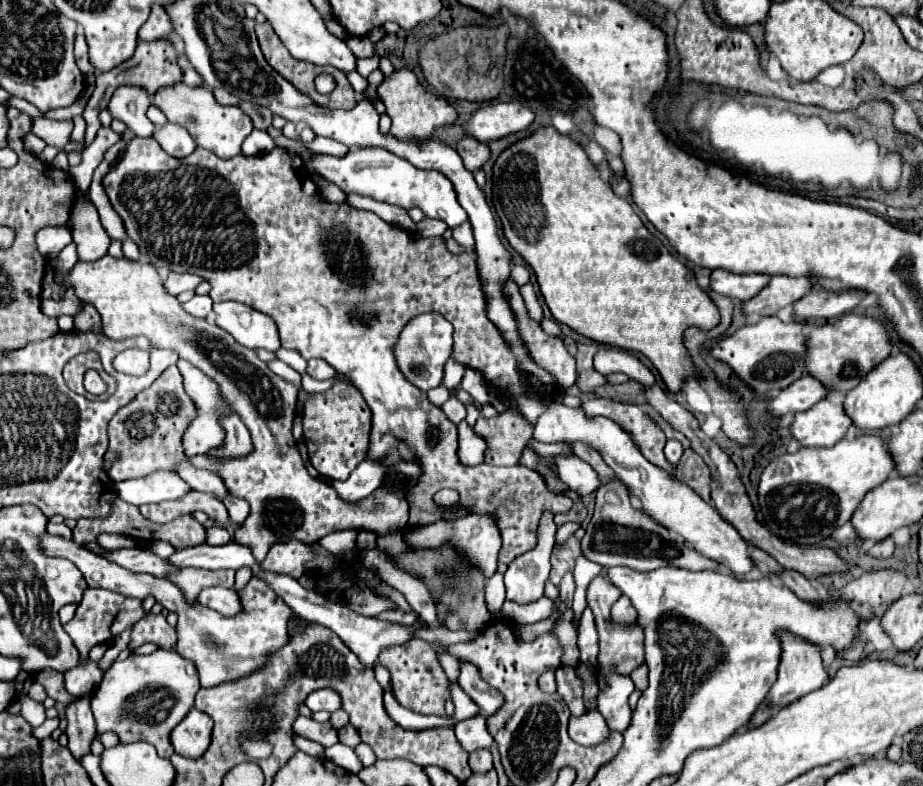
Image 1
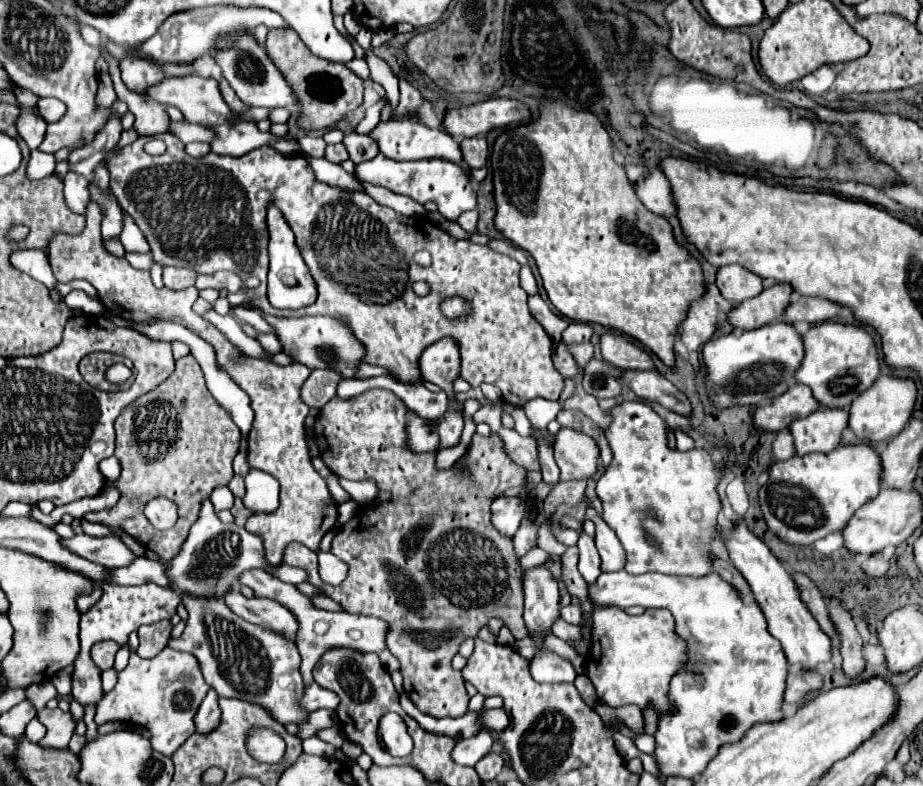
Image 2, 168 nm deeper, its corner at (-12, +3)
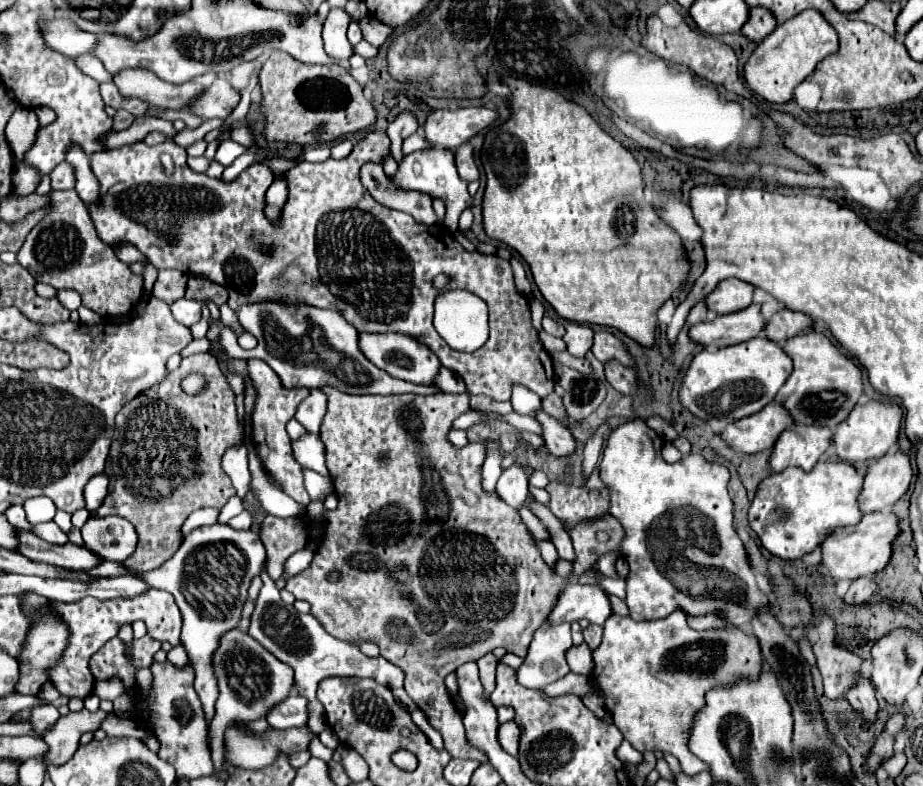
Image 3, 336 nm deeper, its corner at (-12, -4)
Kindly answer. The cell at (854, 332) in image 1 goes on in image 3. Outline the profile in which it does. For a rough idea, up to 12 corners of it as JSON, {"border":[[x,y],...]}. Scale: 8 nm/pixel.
{"border":[[821,333],[785,341],[775,395],[797,425],[835,429],[863,373]]}

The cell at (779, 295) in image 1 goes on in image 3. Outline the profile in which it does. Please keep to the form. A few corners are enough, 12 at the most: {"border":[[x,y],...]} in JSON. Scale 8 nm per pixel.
{"border":[[761,307],[693,325],[689,339],[721,349],[761,335]]}

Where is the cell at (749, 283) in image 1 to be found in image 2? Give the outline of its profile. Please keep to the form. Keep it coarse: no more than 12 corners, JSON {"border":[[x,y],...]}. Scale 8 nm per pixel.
{"border":[[739,264],[717,270],[717,288],[733,304],[765,290],[763,278]]}

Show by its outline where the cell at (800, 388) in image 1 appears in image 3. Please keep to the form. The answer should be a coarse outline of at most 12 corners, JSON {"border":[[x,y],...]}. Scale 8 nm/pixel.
{"border":[[781,405],[729,423],[719,435],[733,451],[773,447],[793,421]]}

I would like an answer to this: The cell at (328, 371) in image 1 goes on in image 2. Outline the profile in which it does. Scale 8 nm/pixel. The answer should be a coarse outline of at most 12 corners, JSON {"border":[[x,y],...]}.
{"border":[[315,368],[303,384],[303,402],[323,408],[339,384],[339,372]]}

